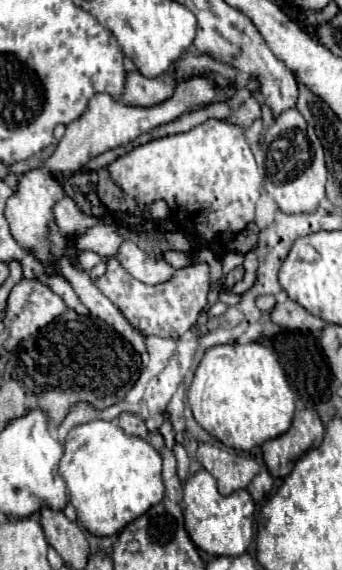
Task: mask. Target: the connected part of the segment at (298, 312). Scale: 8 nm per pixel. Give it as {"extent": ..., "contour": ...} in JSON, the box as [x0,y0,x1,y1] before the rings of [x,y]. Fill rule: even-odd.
{"extent":[270,298,326,332],"contour":[[[282,298],[280,302],[276,302],[276,306],[270,312],[270,320],[274,324],[278,324],[282,328],[290,328],[290,330],[318,332],[326,326],[324,320],[320,320],[318,316],[312,316],[298,302],[294,302],[290,298]]]}

